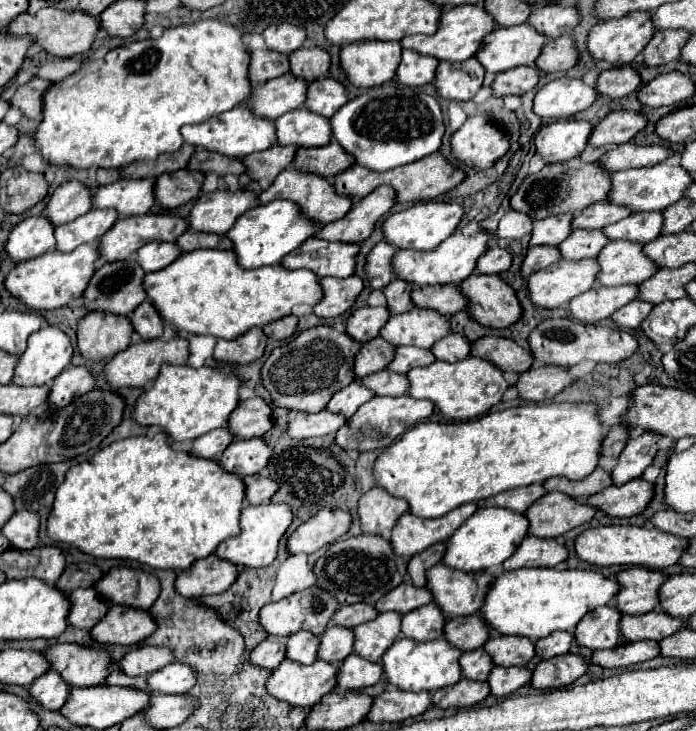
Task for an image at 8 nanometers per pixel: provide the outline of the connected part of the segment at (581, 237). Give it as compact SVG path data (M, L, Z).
M574 230L558 248L562 252L562 258L582 260L598 256L606 242L610 240L604 236L602 230Z

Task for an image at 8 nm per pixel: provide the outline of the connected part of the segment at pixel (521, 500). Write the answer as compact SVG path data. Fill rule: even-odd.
M530 484L522 488L514 488L514 492L502 492L502 496L494 496L494 500L484 500L480 506L502 506L514 512L526 512L530 504L540 500L548 490L542 484Z

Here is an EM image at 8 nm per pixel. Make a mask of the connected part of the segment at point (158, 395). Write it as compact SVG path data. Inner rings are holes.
M162 364L154 386L148 388L136 402L134 418L146 426L162 426L174 442L196 440L198 436L222 428L228 422L228 416L238 406L238 390L242 378L236 376L228 366L222 368L192 368L192 366L174 366Z

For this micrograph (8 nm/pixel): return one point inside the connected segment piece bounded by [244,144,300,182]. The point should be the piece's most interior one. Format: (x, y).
(266, 164)

